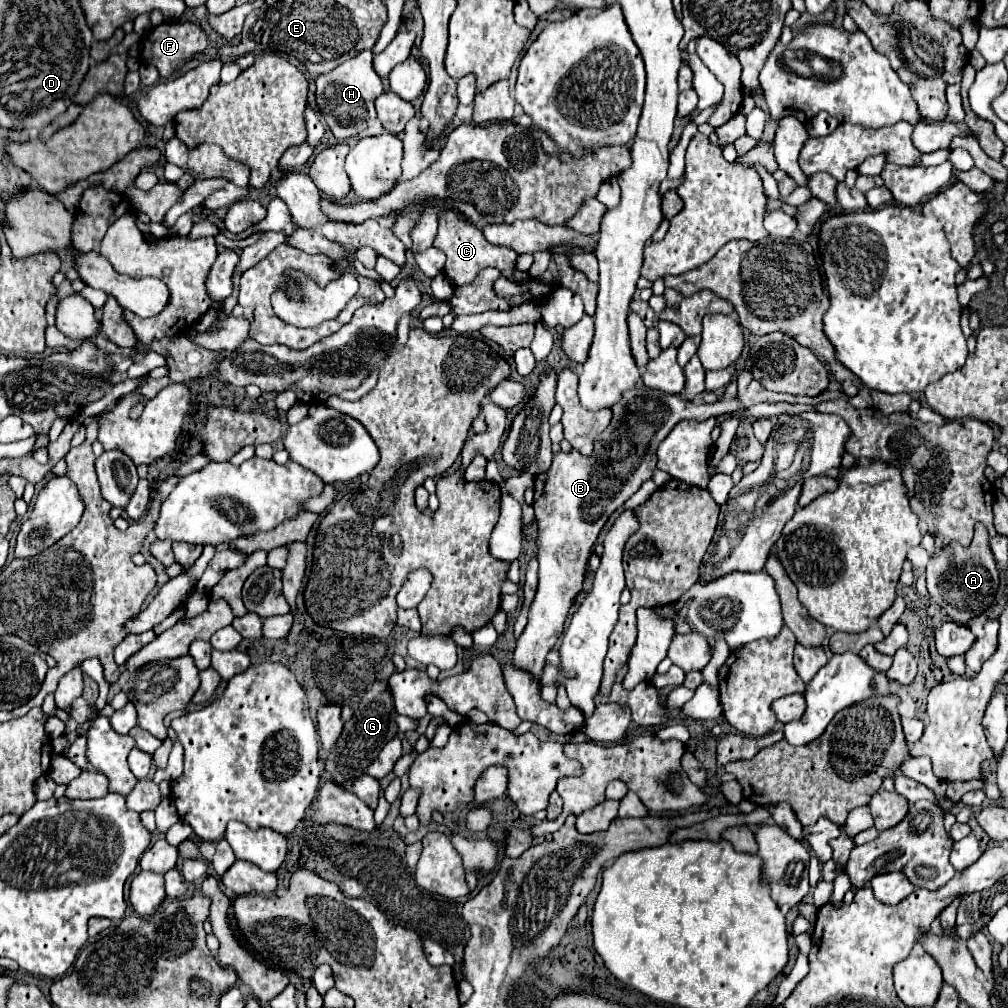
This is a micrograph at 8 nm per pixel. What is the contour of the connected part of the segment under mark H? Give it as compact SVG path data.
M362 51L356 57L344 61L330 73L316 77L316 101L318 109L324 115L328 129L340 141L358 137L366 131L368 119L376 117L374 99L384 91L380 77L372 67L372 51Z

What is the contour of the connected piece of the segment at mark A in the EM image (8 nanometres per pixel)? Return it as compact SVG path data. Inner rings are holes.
M976 525L974 529L974 539L968 547L962 545L948 545L942 547L938 553L934 553L926 565L926 587L936 605L944 609L944 613L958 623L968 623L972 617L978 617L994 599L994 593L998 589L998 567L992 557L990 545L988 545L988 531L984 525Z

